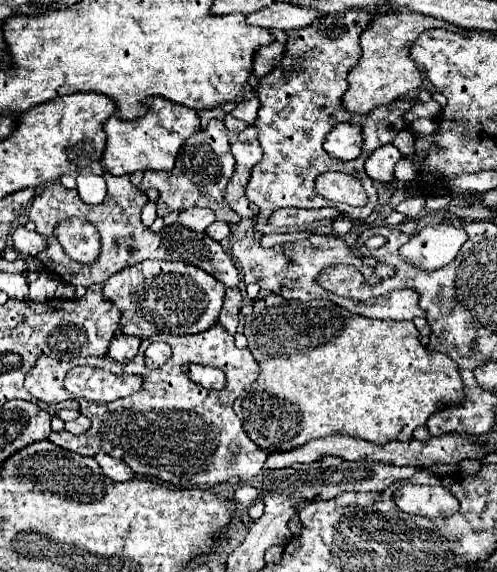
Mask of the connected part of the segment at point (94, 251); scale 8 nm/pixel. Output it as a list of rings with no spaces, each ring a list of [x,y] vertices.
[[[68,218],[54,230],[66,256],[80,264],[94,264],[100,256],[100,232],[96,226],[82,218]]]

